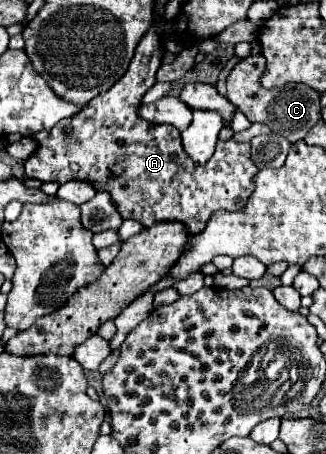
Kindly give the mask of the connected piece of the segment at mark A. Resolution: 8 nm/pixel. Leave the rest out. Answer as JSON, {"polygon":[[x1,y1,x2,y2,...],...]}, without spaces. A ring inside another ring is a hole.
{"polygon":[[152,26,152,28,144,34,144,38,140,40,140,44,136,46,136,54,134,54,134,58,132,58,132,62,130,62,130,66,128,66,128,72,126,72,106,94,98,94,98,98,94,98,94,100,88,104,88,108,82,108,78,114,74,114,74,116,70,116,70,118,64,118,64,120,58,122,58,126,54,126,50,132,44,132,44,130,42,130,42,132,34,134,34,138,38,140,38,150,32,154,32,158,28,158,28,160,24,162,24,168,26,168,26,176,28,176,28,178,36,178,36,180,40,180,40,182,58,182,58,184,64,184,64,182,68,182,68,180,88,180,88,182,92,182,98,190,108,190,108,192,110,192,112,202,114,202,114,206,118,208,118,212,122,214,122,218,138,220,142,226,152,226,154,222,166,222,166,220,170,220,170,222,180,220,180,222,184,222,184,224,188,226,188,232,196,234,196,232,200,232,200,230,206,226,208,218,210,218,216,210,222,210,222,208,224,208,224,210,230,210,230,212,232,212,232,210,240,210,240,208,246,204,248,196,252,194,252,176,258,172,258,168,250,162,250,144,238,144,238,142,234,142,234,140,218,142,216,152,214,152,214,156,210,158,210,162,206,162,206,166,194,166,194,162,190,162,190,158,186,158,186,154,184,154,184,150,182,150,182,142,180,142,180,132,174,130,174,126,168,124,155,124,155,126,152,126,151,123,138,116,138,108,140,108,142,96,144,96,146,90,156,82,154,76,156,76,156,70,160,68,162,48,164,48,162,36,158,34,156,26]]}

